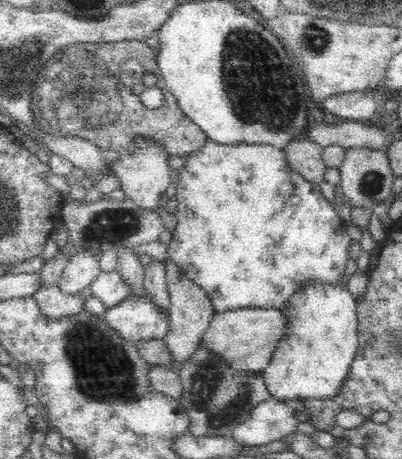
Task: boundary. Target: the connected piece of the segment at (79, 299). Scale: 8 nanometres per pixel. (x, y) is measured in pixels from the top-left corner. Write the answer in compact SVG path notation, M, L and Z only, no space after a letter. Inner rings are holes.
M57 284L40 288L34 296L42 314L48 320L57 321L80 314L88 295L89 293L84 290L76 295L66 295Z

